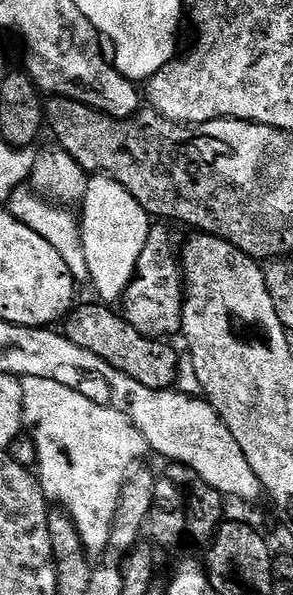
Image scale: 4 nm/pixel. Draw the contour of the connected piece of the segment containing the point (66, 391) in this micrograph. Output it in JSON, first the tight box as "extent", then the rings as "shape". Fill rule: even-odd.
{"extent":[21,376,147,559],"shape":[[[27,376],[21,378],[23,390],[23,416],[28,437],[37,449],[35,473],[50,503],[61,501],[64,513],[75,524],[79,540],[83,540],[85,553],[90,559],[102,558],[111,538],[111,524],[115,518],[121,489],[125,479],[147,453],[147,443],[132,420],[114,407],[96,403],[81,393],[80,389],[64,386],[61,380]]]}

